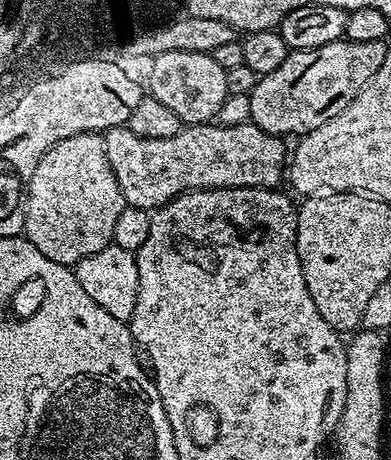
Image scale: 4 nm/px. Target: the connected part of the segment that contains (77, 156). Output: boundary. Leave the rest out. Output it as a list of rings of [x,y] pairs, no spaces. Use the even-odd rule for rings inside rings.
[[[95,131],[78,133],[74,137],[66,137],[66,141],[53,143],[42,161],[38,161],[38,169],[34,169],[34,177],[30,177],[26,198],[22,203],[23,234],[34,245],[34,249],[42,253],[42,257],[50,257],[50,261],[65,265],[74,265],[82,261],[82,257],[98,253],[98,249],[113,246],[114,224],[125,205],[122,189],[118,189],[118,181],[114,177],[114,169],[110,169],[110,161],[106,161],[103,134]]]

